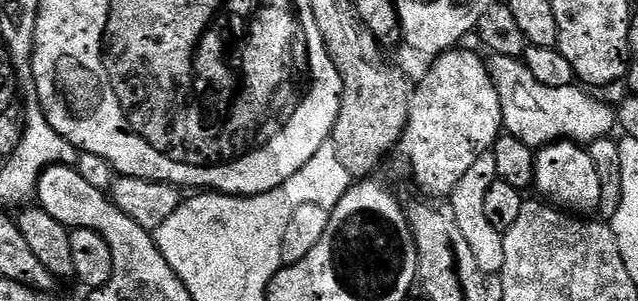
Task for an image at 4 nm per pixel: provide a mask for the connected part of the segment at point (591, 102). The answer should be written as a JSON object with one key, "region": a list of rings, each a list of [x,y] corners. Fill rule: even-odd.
{"region":[[[491,55],[489,68],[497,96],[500,97],[502,130],[527,147],[538,149],[560,141],[590,145],[595,139],[608,138],[612,134],[611,130],[616,130],[616,108],[586,95],[591,93],[582,86],[554,88],[543,85],[533,77],[523,61],[504,55]]]}

